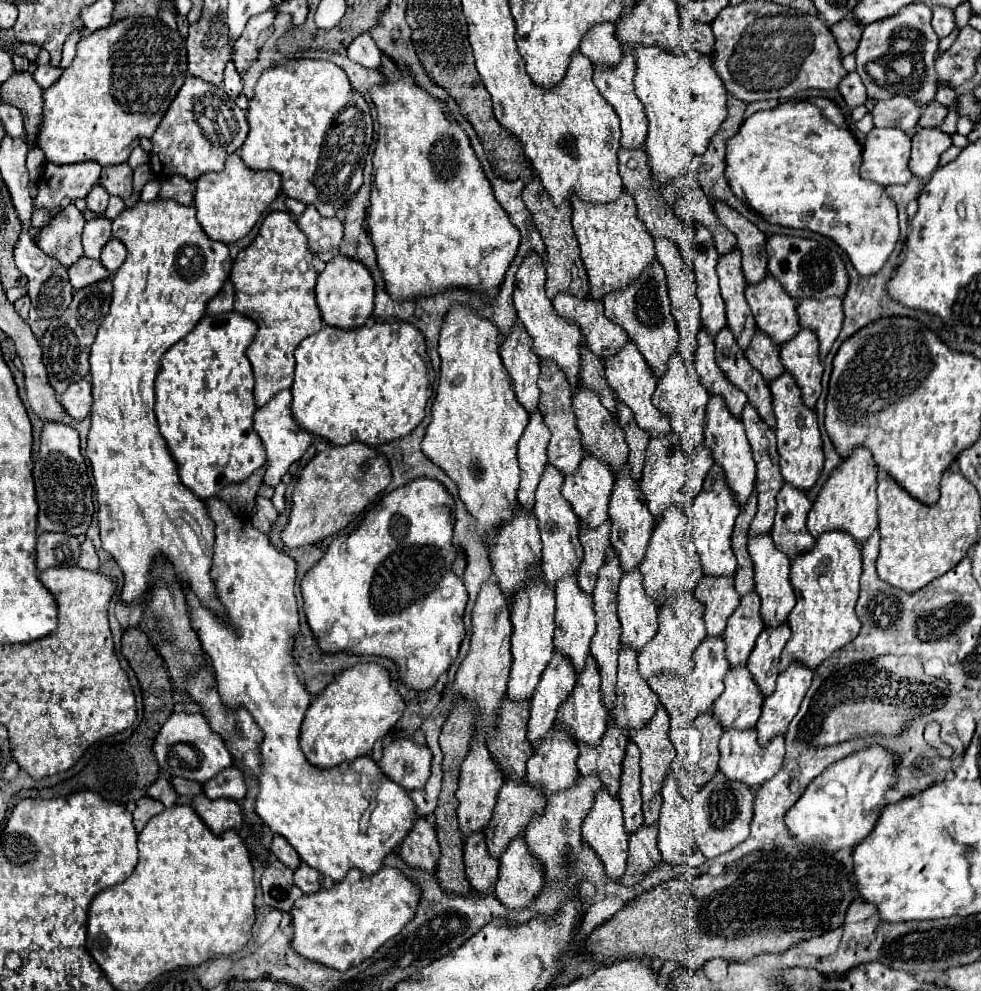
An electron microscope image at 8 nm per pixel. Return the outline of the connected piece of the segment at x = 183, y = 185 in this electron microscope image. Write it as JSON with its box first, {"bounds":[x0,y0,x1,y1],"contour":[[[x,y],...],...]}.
{"bounds":[160,175,194,205],"contour":[[[172,175],[160,183],[162,199],[176,199],[182,205],[192,205],[194,201],[194,183],[182,179],[182,175]]]}

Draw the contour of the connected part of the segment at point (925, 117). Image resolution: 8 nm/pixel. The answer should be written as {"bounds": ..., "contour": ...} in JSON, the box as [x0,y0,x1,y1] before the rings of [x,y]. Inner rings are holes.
{"bounds":[918,101,948,127],"contour":[[[932,101],[932,103],[924,109],[918,125],[920,125],[920,127],[938,127],[938,125],[946,119],[946,115],[948,115],[948,109],[946,109],[944,105],[940,105],[938,101]]]}

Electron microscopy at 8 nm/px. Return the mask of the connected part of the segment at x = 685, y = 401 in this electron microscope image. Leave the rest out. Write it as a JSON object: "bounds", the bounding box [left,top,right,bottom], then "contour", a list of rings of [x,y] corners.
{"bounds":[654,351,710,455],"contour":[[[674,351],[672,357],[666,361],[664,375],[658,379],[658,385],[654,391],[654,405],[670,417],[672,431],[680,435],[682,447],[688,455],[692,455],[692,451],[704,441],[702,427],[704,427],[704,411],[706,411],[708,399],[710,395],[706,395],[706,389],[702,387],[702,383],[698,383],[698,373],[690,373],[682,355]]]}

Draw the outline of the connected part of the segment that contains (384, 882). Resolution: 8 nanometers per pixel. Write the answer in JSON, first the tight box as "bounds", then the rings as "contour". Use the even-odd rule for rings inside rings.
{"bounds":[290,867,422,971],"contour":[[[382,867],[370,877],[362,875],[358,869],[350,869],[332,889],[302,895],[298,903],[294,903],[290,911],[294,925],[292,947],[306,959],[336,971],[346,971],[374,955],[382,943],[398,935],[398,931],[414,919],[418,899],[422,899],[422,887],[400,869]]]}

